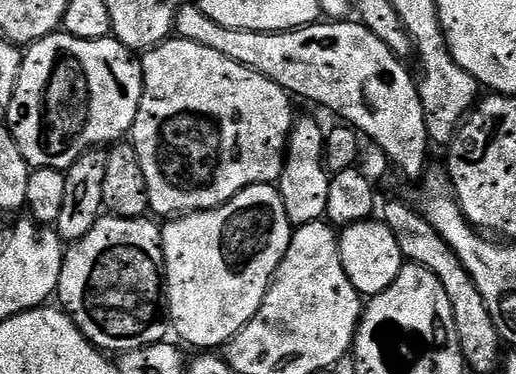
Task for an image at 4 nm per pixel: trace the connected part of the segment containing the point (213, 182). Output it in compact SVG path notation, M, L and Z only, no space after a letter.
M168 39L155 48L146 50L141 57L143 70L143 94L141 107L137 111L137 119L129 134L130 144L137 151L137 159L141 163L141 171L145 171L145 183L149 195L149 209L152 214L160 213L163 219L174 219L184 213L200 213L216 209L218 205L229 203L241 190L250 185L270 185L278 182L283 174L283 163L287 151L287 141L291 138L291 127L297 120L297 113L291 110L292 94L285 92L277 83L273 83L265 75L245 67L241 63L233 63L233 59L225 59L221 51L212 51L210 47L201 47L201 43Z

